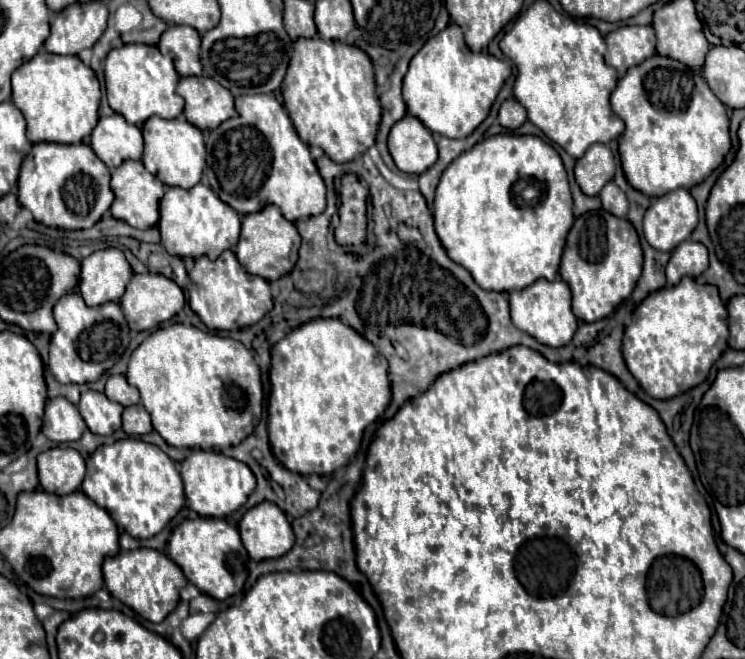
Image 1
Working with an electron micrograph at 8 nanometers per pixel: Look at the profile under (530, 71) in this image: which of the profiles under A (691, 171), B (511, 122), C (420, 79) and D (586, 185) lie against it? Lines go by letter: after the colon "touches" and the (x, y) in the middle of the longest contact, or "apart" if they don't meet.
A: touches (615, 112)
B: touches (523, 106)
C: touches (511, 64)
D: touches (589, 147)

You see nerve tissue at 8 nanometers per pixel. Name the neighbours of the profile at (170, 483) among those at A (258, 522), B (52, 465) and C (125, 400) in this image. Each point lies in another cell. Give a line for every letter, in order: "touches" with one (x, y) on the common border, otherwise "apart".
A: apart
B: touches (85, 472)
C: apart

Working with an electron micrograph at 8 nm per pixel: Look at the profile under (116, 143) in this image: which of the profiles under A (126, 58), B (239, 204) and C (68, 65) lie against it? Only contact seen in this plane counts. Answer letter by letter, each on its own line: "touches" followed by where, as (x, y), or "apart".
A: touches (126, 120)
B: apart
C: touches (91, 132)

